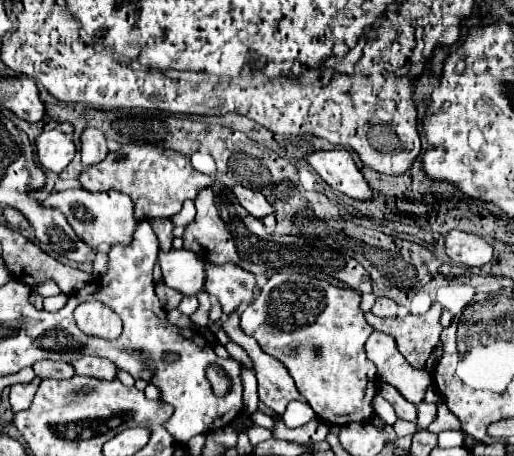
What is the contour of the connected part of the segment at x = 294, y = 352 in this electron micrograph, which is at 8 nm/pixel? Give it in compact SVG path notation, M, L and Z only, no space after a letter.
M276 272L260 296L242 312L240 330L256 338L266 354L286 366L298 392L320 420L344 426L374 418L372 398L378 392L376 366L366 358L364 350L374 330L364 320L358 292L306 274Z

